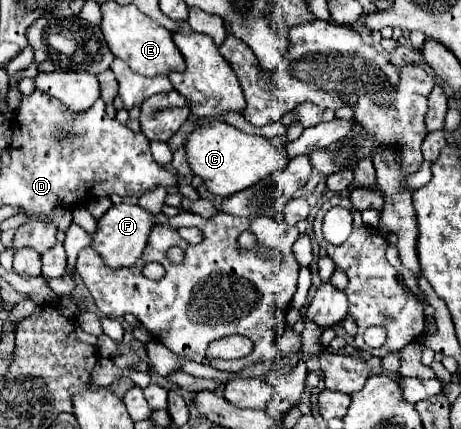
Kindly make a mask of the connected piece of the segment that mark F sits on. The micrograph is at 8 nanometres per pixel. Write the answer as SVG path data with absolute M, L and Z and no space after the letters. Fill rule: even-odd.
M120 203L120 205L112 205L102 219L98 221L98 229L92 235L92 247L98 251L98 255L110 263L110 267L126 267L126 265L134 265L140 255L144 253L146 245L148 245L148 237L152 233L154 227L154 215L150 211L146 211L140 205L130 205L130 203Z

